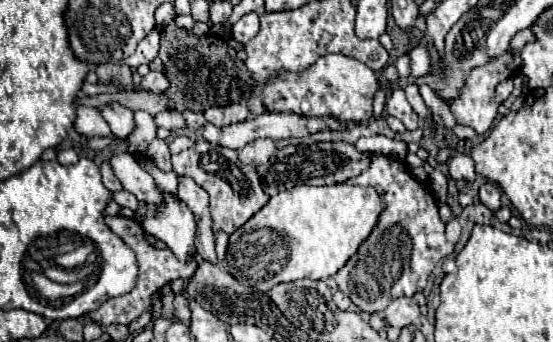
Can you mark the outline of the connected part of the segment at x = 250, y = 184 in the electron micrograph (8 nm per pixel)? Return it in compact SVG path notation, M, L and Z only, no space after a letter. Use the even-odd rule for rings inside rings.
M200 138L188 150L172 156L172 164L178 174L190 176L198 186L202 186L210 194L214 232L224 230L226 234L232 234L236 228L240 228L248 218L252 218L268 202L268 196L264 194L260 186L256 168L242 164L238 160L236 150L232 148L222 148L220 144L210 144ZM220 170L228 170L228 180L224 178L226 174Z

